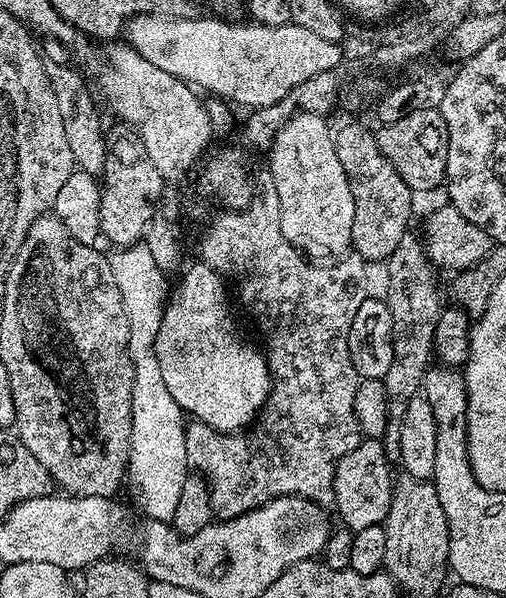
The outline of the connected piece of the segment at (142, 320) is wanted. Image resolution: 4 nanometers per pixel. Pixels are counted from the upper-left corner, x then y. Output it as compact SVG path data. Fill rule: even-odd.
M138 243L120 250L122 253L109 257L111 271L115 271L115 283L119 283L119 291L123 295L123 307L127 307L127 323L131 327L129 350L135 367L133 380L133 430L131 431L131 451L129 452L128 476L133 477L137 489L141 492L141 505L145 509L161 509L160 516L172 518L175 507L179 507L179 495L183 491L183 483L187 476L189 464L185 450L185 427L187 417L171 397L167 383L163 381L163 371L159 371L159 359L155 359L155 335L159 335L159 323L163 323L163 311L167 300L165 281L167 275L159 269L154 256L145 243Z

